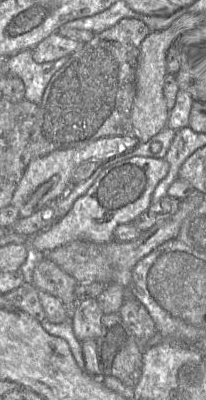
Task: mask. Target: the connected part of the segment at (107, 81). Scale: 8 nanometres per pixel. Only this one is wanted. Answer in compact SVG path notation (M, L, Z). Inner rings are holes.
M123 18L114 26L94 35L82 47L68 56L65 64L51 77L39 105L37 120L22 155L25 166L34 158L43 157L55 150L83 148L103 137L137 137L131 120L136 95L136 67L142 41L150 33L140 19Z

